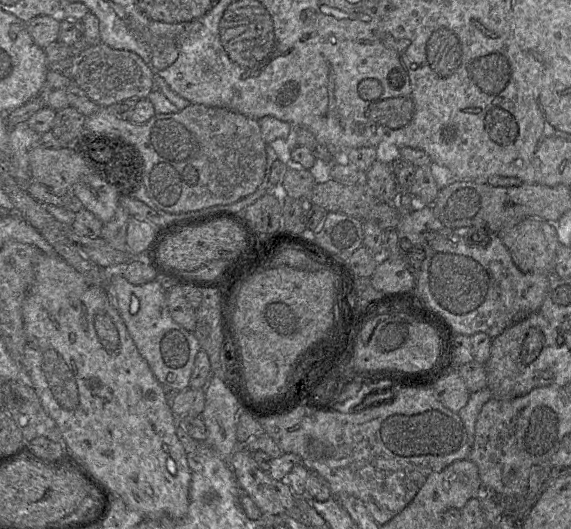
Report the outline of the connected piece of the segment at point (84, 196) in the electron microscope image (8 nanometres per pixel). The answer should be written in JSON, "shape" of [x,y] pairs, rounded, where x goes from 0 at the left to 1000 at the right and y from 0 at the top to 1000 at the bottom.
{"shape":[[[165,325],[145,333],[128,352],[126,369],[147,395],[161,401],[182,423],[200,412],[210,391],[205,357]]]}

